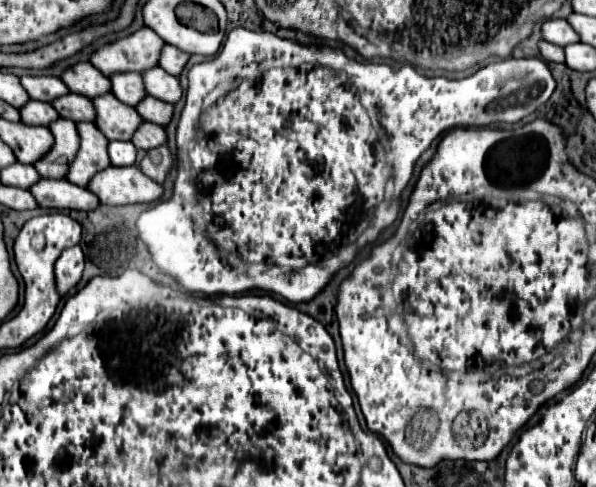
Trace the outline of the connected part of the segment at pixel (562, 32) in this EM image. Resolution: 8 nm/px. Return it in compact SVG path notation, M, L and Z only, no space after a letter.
M546 19L542 23L542 39L548 43L566 47L568 43L574 43L580 37L576 35L576 31L572 31L572 27L566 19Z

